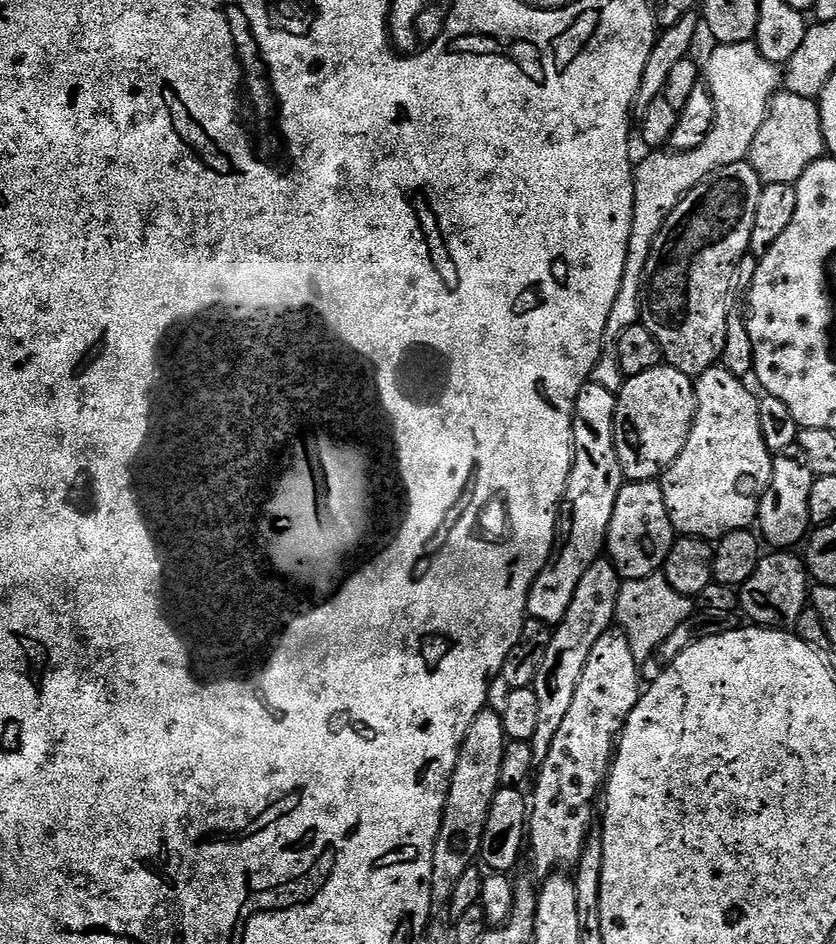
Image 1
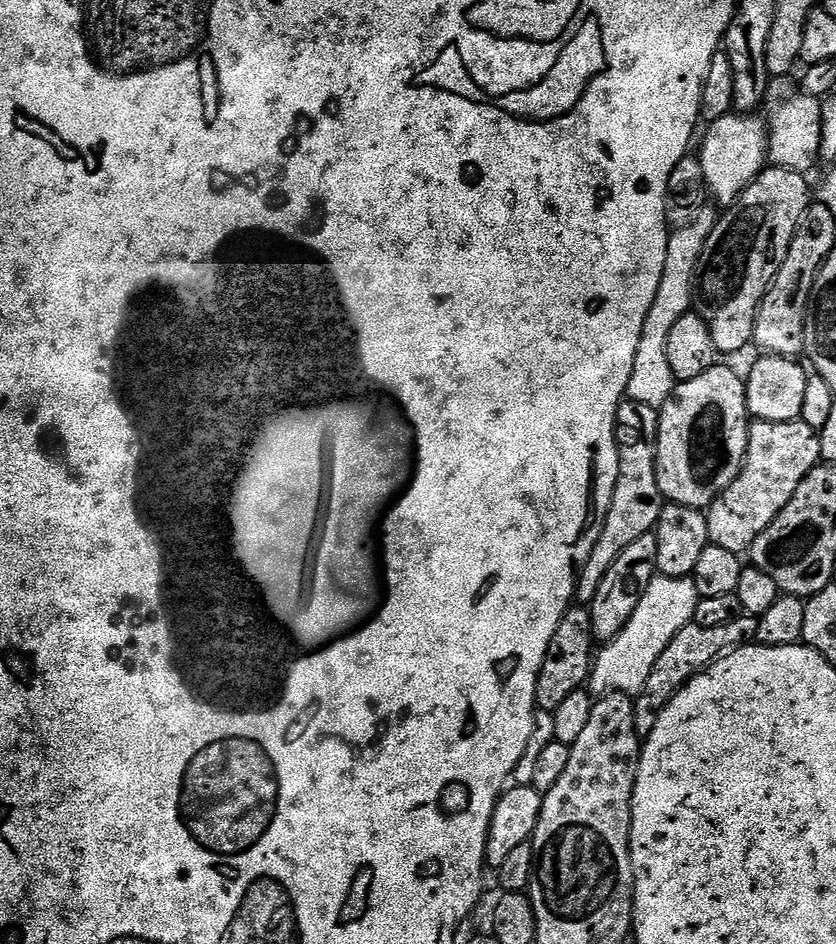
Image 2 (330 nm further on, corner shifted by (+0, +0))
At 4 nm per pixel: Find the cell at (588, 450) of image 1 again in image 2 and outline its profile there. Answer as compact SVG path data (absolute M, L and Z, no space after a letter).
M625 398L618 406L616 423L619 431L629 432L636 441L633 444L626 444L626 442L620 444L620 469L618 482L614 486L614 498L602 517L600 536L595 544L587 549L586 559L578 572L575 599L581 605L591 605L594 594L598 590L598 582L602 582L606 570L610 570L614 558L618 558L618 554L622 554L622 550L626 550L630 542L638 542L638 538L649 535L656 527L660 517L662 497L656 477L656 449L649 442L655 441L657 419L657 409L646 406L642 402Z

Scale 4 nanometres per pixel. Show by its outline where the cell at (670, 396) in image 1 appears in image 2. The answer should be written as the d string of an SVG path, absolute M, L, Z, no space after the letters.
M724 362L698 374L698 378L681 380L670 398L658 410L656 422L656 477L658 490L665 501L687 508L707 510L740 476L748 453L748 426L750 417L744 394L744 380Z

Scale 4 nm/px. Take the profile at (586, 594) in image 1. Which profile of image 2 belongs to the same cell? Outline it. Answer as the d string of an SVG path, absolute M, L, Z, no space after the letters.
M649 534L638 538L638 542L630 542L630 546L626 546L626 550L622 550L622 554L614 558L610 570L606 570L602 582L598 582L598 590L590 605L592 635L597 641L607 642L614 639L626 626L626 622L630 622L630 614L634 614L646 586L655 575L657 575L655 535Z

